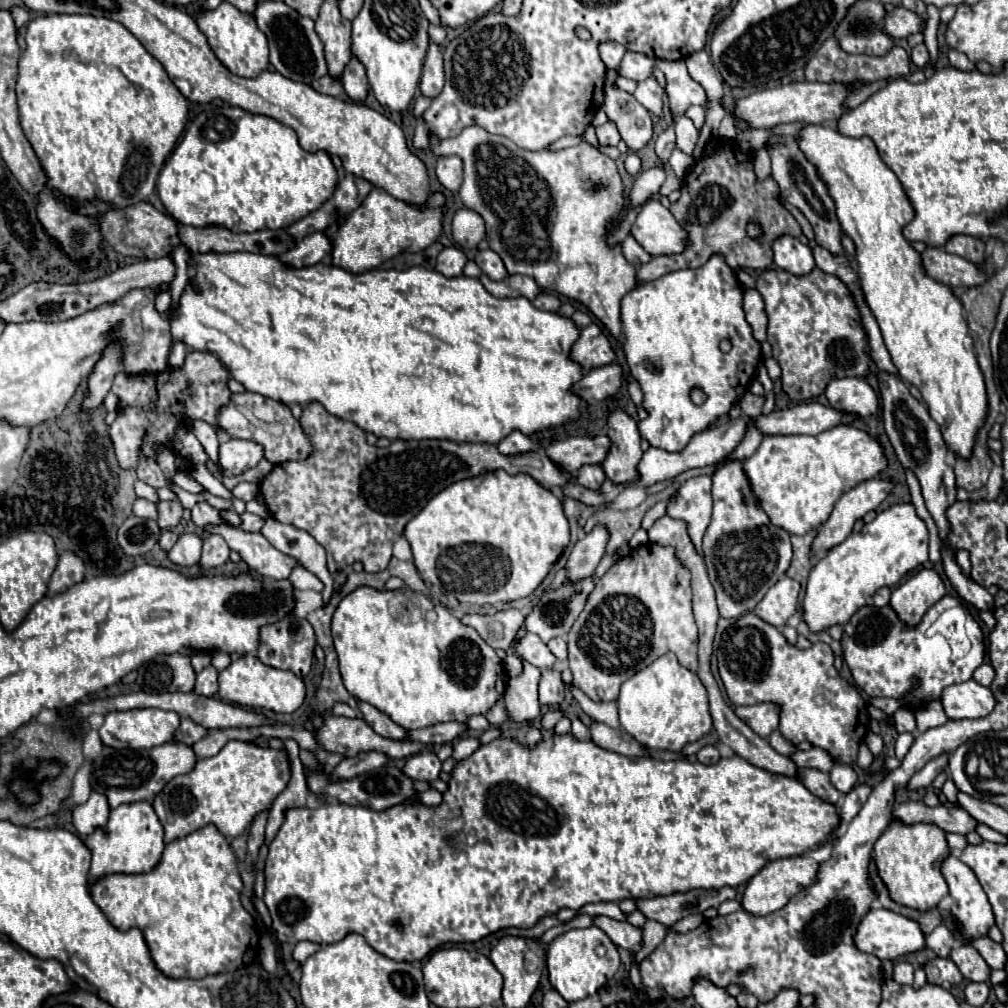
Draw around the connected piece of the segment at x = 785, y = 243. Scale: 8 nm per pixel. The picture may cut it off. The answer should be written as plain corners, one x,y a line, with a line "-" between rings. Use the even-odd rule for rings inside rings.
781,235
775,239
773,263
793,275
807,275
815,267
813,251
793,235

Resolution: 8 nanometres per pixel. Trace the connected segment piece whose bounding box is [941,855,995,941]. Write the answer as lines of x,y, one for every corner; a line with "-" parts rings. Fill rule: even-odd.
949,855
943,861
941,871
949,885
949,895
957,901
951,907
951,915
955,921
963,923
961,931
955,933
955,939
965,941
969,937
987,935
987,929
995,923
995,917
975,873
955,855

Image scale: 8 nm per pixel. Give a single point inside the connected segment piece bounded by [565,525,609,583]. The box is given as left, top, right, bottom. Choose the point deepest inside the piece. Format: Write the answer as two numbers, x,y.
586,555

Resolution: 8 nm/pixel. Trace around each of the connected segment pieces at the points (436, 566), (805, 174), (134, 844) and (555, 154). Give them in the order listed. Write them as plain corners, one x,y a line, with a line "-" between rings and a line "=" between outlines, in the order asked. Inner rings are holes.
493,471
437,493
403,531
421,579
465,605
511,603
531,595
569,543
561,499
529,475
=
789,141
787,145
779,145
779,147
771,147
769,149
769,155
771,155
771,163
773,163
773,179
779,183
779,189
781,189
781,197
797,207
807,219
809,223
813,225
815,229
815,241
829,249
831,253
837,253
837,255
845,255
843,247
841,247
841,227
839,227
839,221
835,217
835,203
833,199
829,197
827,193
827,187
825,183
817,177
817,169
803,157
797,141
=
147,801
127,803
111,811
105,827
95,829
85,837
85,845
91,851
91,883
111,873
149,873
163,853
163,827
=
469,125
457,137
449,139
429,135
429,149
435,157
457,155
463,159
465,181
459,189
461,201
465,207
477,211
485,219
489,247
499,253
509,275
529,275
539,287
581,301
605,323
613,337
619,337
621,299
637,285
637,269
635,265
627,263
621,243
611,247
607,241
611,237
607,235
607,223
611,223
611,215
619,211
619,203
623,203
625,195
623,179
611,157
603,155
587,141
559,151
525,151
507,137
493,135
479,125

